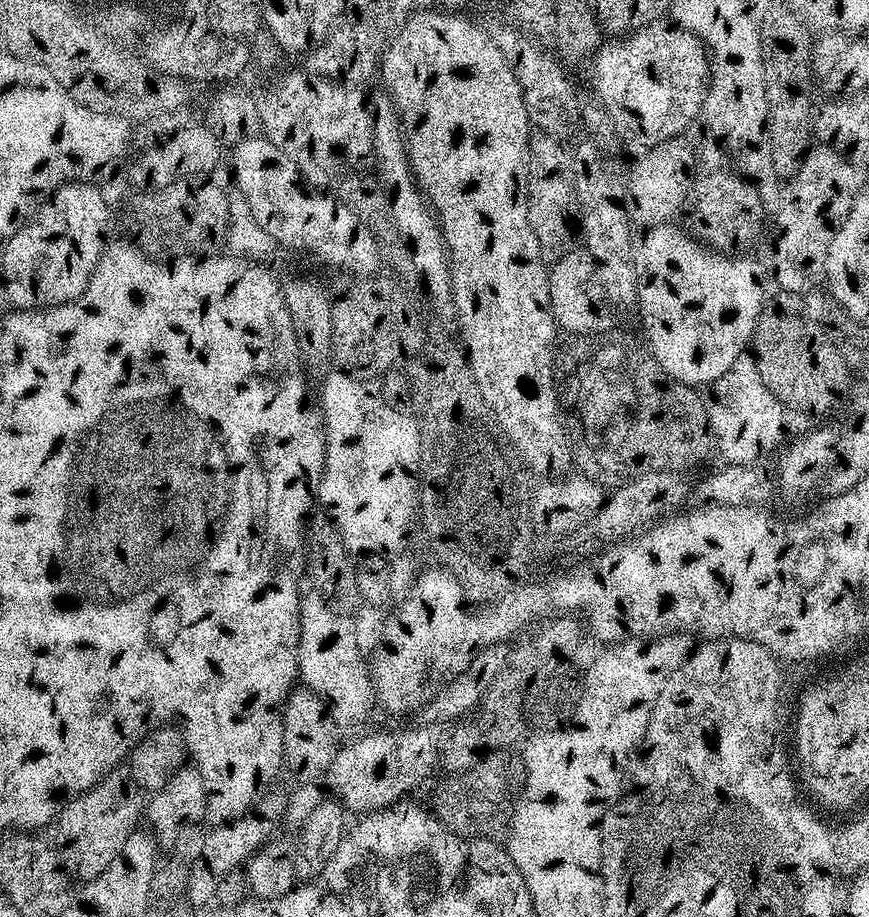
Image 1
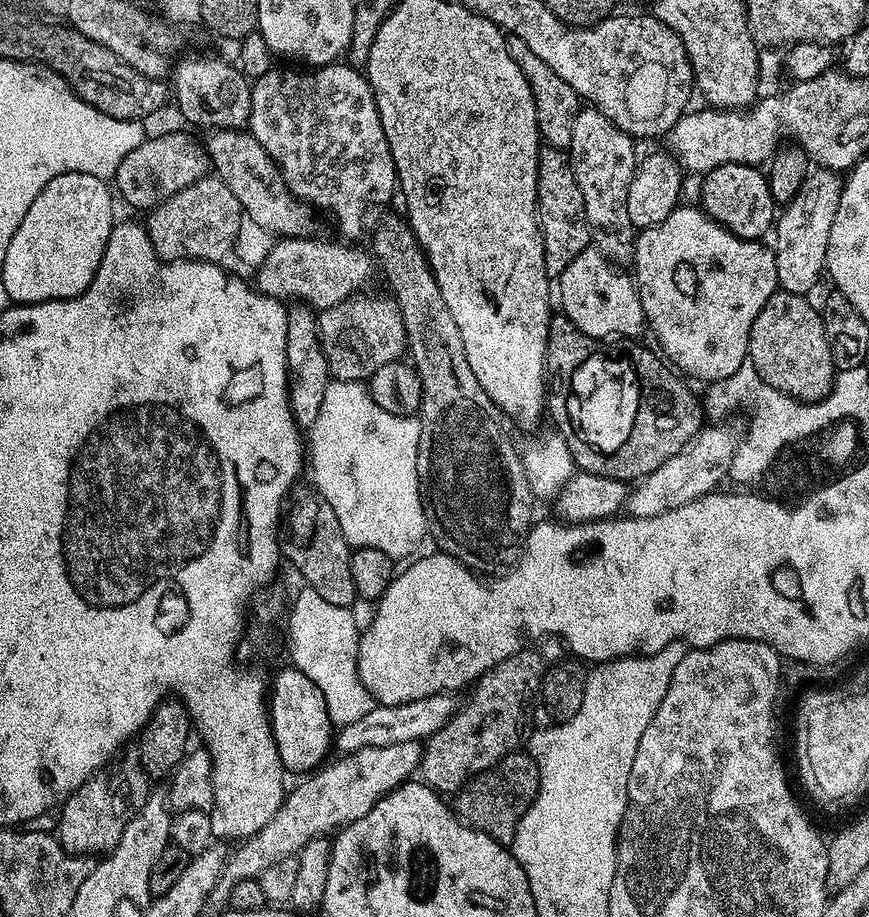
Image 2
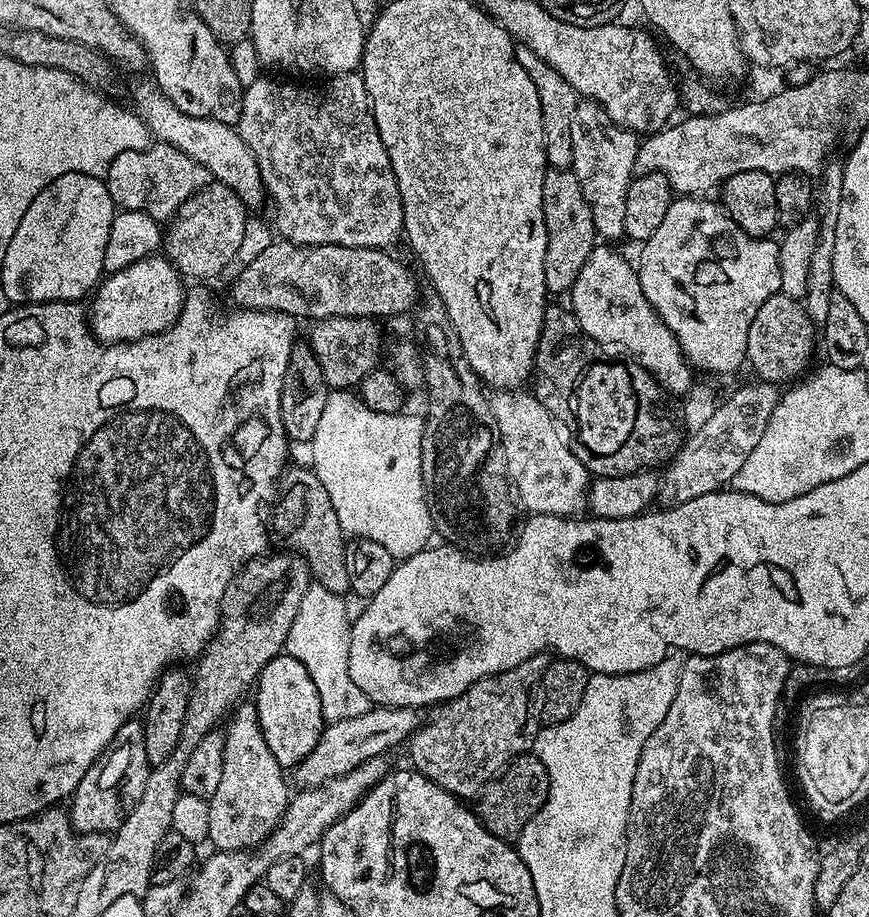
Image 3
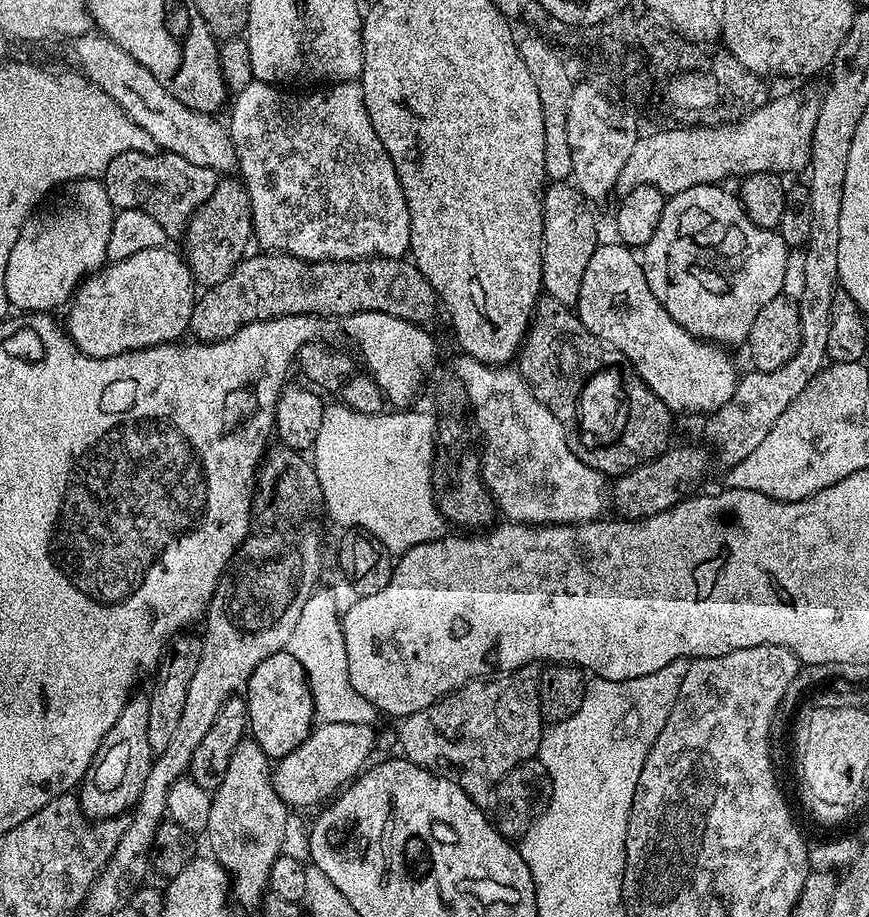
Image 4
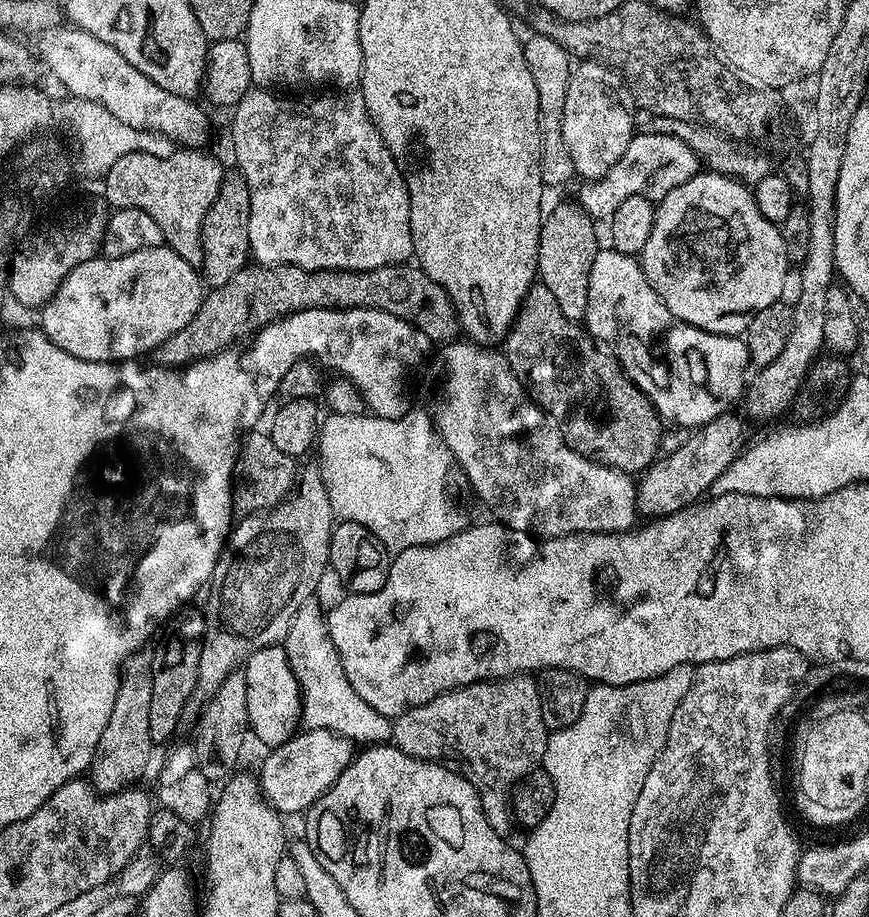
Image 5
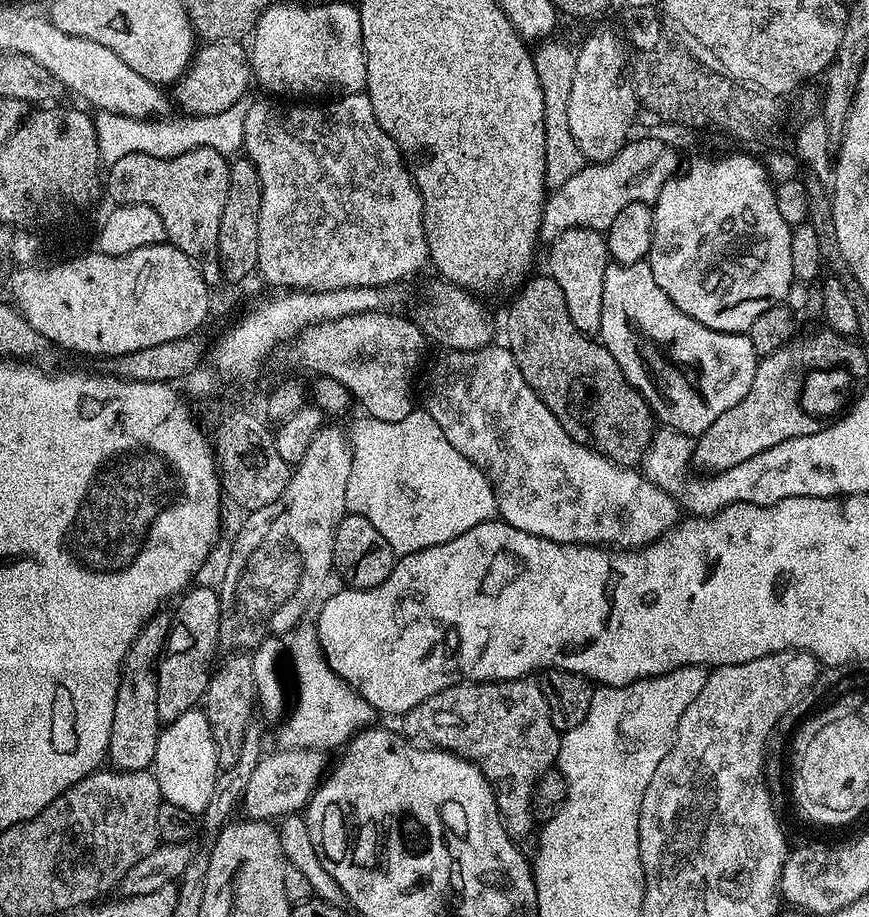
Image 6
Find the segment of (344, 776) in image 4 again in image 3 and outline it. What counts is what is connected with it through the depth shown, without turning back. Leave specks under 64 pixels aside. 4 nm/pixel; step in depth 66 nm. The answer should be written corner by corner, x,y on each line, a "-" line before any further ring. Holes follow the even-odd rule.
373,706
366,714
358,715
357,718
331,721
325,727
314,750
295,767
294,774
300,784
298,786
316,788
349,773
370,758
387,755
388,750
407,743
421,724
422,716
417,709
382,706

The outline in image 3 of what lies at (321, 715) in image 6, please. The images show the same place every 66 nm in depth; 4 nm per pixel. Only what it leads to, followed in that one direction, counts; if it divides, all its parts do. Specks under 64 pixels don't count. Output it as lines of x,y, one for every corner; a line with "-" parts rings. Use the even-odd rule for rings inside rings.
315,582
309,583
306,594
302,594
298,614
294,614
294,626
290,626
286,652
306,666
321,698
322,714
328,722
357,718
374,706
366,694
354,686
354,678
350,678
351,637
352,621
347,618
344,596
331,593

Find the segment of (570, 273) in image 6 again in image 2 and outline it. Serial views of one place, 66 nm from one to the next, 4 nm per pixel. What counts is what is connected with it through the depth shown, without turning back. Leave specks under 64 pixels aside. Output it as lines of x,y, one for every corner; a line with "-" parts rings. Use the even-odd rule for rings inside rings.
541,147
536,175
536,214
540,221
540,237
544,243
544,261
549,277
559,278
562,270
590,246
588,223
584,220
582,190
574,178
572,161
563,151

